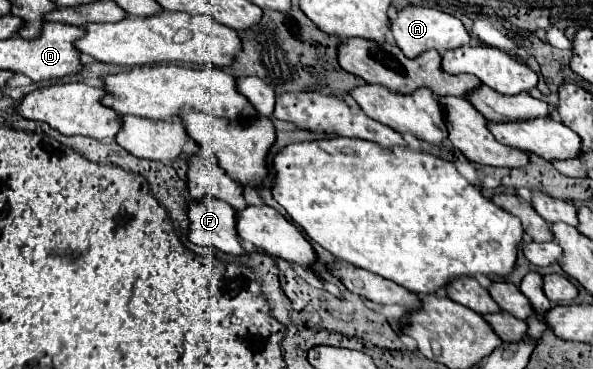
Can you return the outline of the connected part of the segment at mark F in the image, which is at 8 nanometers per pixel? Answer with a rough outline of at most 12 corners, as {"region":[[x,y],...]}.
{"region":[[215,197],[187,201],[189,241],[243,255],[235,209]]}

